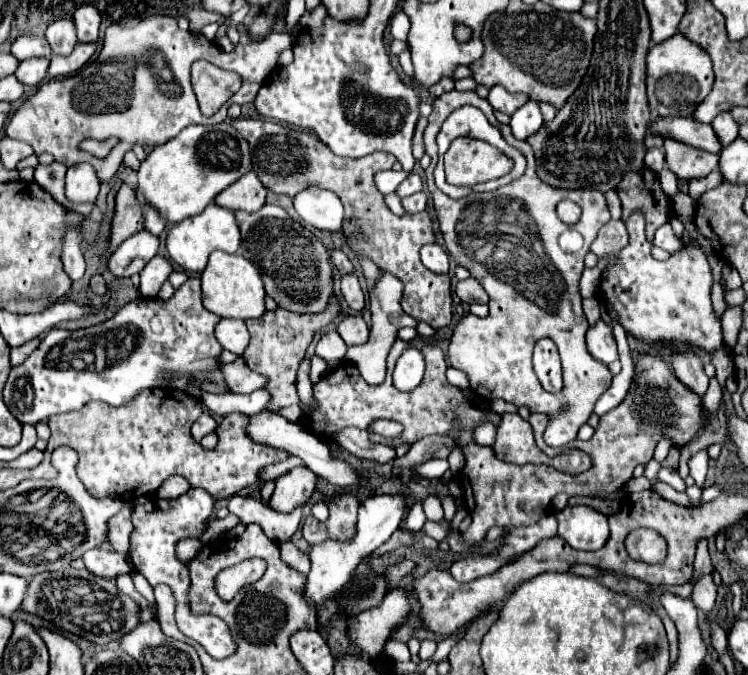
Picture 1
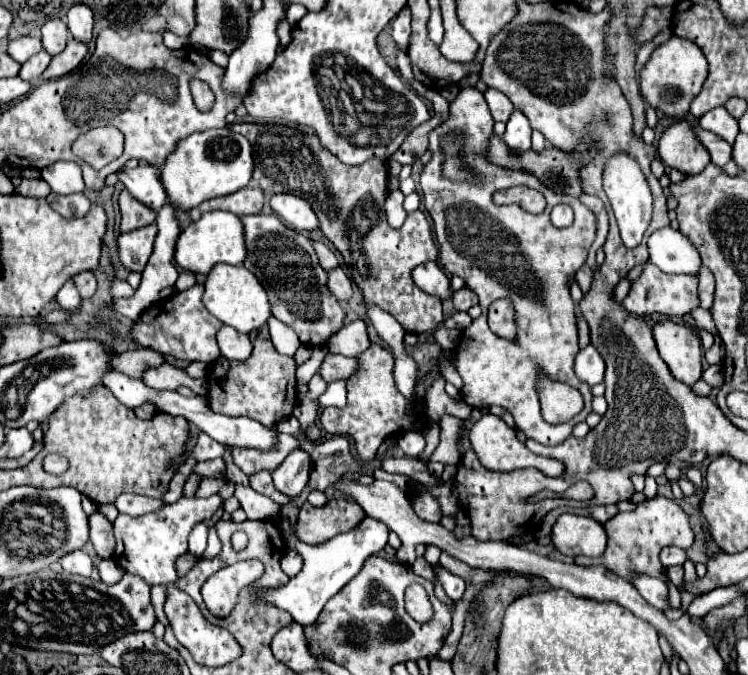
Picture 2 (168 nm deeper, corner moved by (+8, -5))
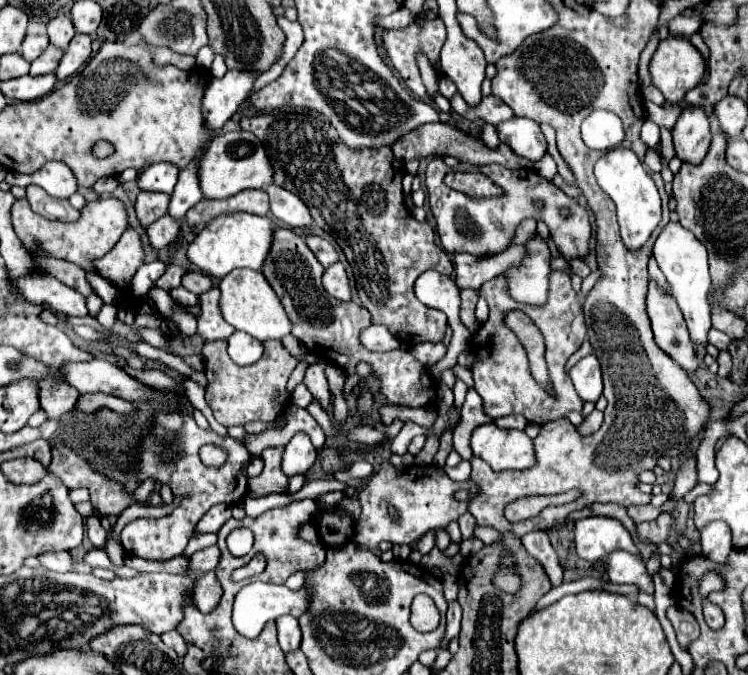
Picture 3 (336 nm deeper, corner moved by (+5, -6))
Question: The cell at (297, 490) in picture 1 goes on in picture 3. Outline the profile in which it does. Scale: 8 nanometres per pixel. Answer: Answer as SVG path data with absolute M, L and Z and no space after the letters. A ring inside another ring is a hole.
M297 433L283 451L281 469L287 477L307 475L317 459L317 451L305 433Z

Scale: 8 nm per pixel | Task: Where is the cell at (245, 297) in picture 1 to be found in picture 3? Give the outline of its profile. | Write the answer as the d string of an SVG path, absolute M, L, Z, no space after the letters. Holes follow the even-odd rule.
M233 269L227 277L221 279L219 291L221 291L221 297L219 297L221 315L235 329L245 331L245 333L253 335L259 341L281 339L281 337L285 337L291 331L287 313L285 313L281 301L277 299L275 291L271 289L271 285L267 283L267 279L263 277L261 271Z

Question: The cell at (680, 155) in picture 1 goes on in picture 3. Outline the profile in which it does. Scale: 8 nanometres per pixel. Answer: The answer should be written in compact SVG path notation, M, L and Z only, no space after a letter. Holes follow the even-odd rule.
M685 107L673 125L675 155L691 165L699 165L711 145L709 119L701 107Z

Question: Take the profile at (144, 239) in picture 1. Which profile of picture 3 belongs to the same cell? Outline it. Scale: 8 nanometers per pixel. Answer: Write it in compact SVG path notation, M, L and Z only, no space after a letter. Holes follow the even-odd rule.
M169 215L157 219L147 227L147 237L155 251L161 251L163 247L167 247L169 241L177 239L177 235L179 235L179 223L173 221Z

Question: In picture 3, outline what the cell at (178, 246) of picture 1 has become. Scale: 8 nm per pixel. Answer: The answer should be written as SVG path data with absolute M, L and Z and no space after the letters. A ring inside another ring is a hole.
M223 213L209 221L209 225L189 243L187 259L191 265L201 269L209 277L225 277L231 269L249 267L261 269L265 253L269 253L269 241L273 237L273 221L269 217L259 217L251 213Z

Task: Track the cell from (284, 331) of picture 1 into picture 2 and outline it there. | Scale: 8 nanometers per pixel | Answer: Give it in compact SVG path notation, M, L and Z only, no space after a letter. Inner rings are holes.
M260 328L250 334L254 352L244 362L230 362L224 356L216 358L208 370L208 404L214 412L226 416L246 416L266 424L266 428L276 426L282 418L288 418L298 404L296 390L296 366L294 358L282 356L274 350L268 328Z

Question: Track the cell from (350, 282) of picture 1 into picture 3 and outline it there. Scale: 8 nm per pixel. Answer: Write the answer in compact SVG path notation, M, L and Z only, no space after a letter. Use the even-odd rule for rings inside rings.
M335 263L325 269L323 273L323 287L325 291L339 299L339 301L351 301L351 289L349 289L349 279L345 273L345 267L341 263Z

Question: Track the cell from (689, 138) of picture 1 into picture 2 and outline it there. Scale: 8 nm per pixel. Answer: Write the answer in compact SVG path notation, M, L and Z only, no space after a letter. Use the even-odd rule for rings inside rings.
M698 130L696 136L708 148L714 164L724 166L724 164L728 164L732 160L732 144L726 144L726 140L722 140L720 136L716 136L712 132L706 132L706 130Z

